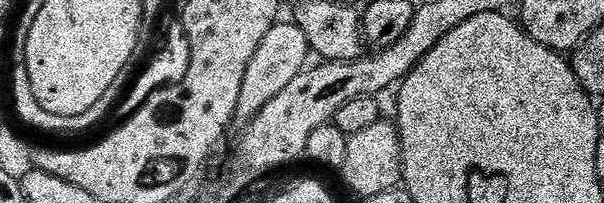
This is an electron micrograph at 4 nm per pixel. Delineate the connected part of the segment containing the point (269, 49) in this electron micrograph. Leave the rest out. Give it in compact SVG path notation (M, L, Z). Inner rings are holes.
M292 20L278 21L276 26L263 36L263 44L255 52L251 64L247 64L247 76L243 76L243 88L239 88L239 104L237 105L236 121L241 124L248 124L266 104L271 104L295 76L304 74L307 69L305 61L311 58L311 51L307 44L307 36L303 36L303 28L299 28ZM277 38L277 46L273 41Z

